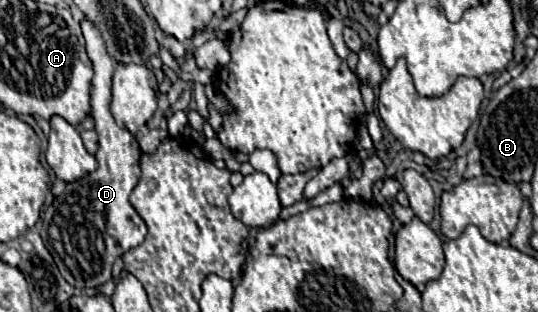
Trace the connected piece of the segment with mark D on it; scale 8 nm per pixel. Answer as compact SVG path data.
M83 19L81 27L87 43L87 53L95 69L91 91L91 115L95 119L95 131L99 135L99 149L95 153L99 167L97 171L85 175L77 183L69 183L63 195L55 197L55 215L51 217L51 223L43 223L41 237L47 251L53 255L63 279L71 287L87 289L111 281L115 259L123 257L127 249L135 249L135 245L143 243L147 235L147 225L143 225L143 219L129 203L129 195L141 177L141 149L137 145L137 139L133 139L133 135L127 129L121 129L109 111L111 75L115 69L115 61L107 55L105 43L95 25Z

